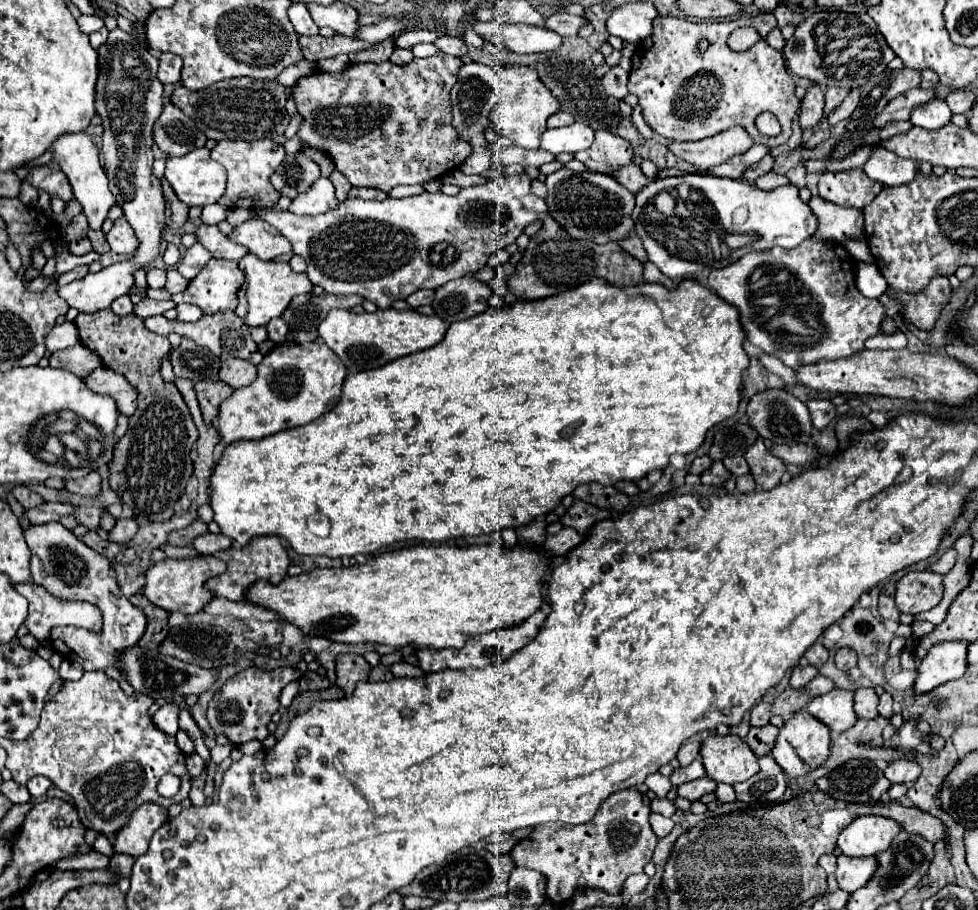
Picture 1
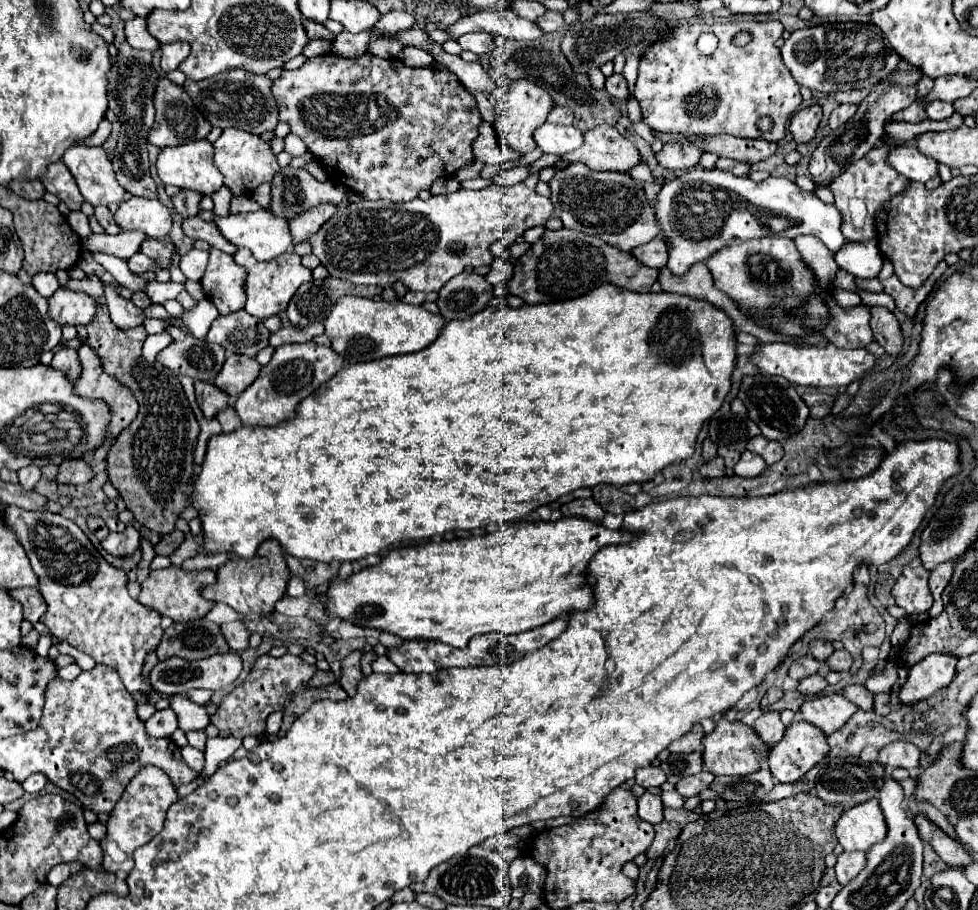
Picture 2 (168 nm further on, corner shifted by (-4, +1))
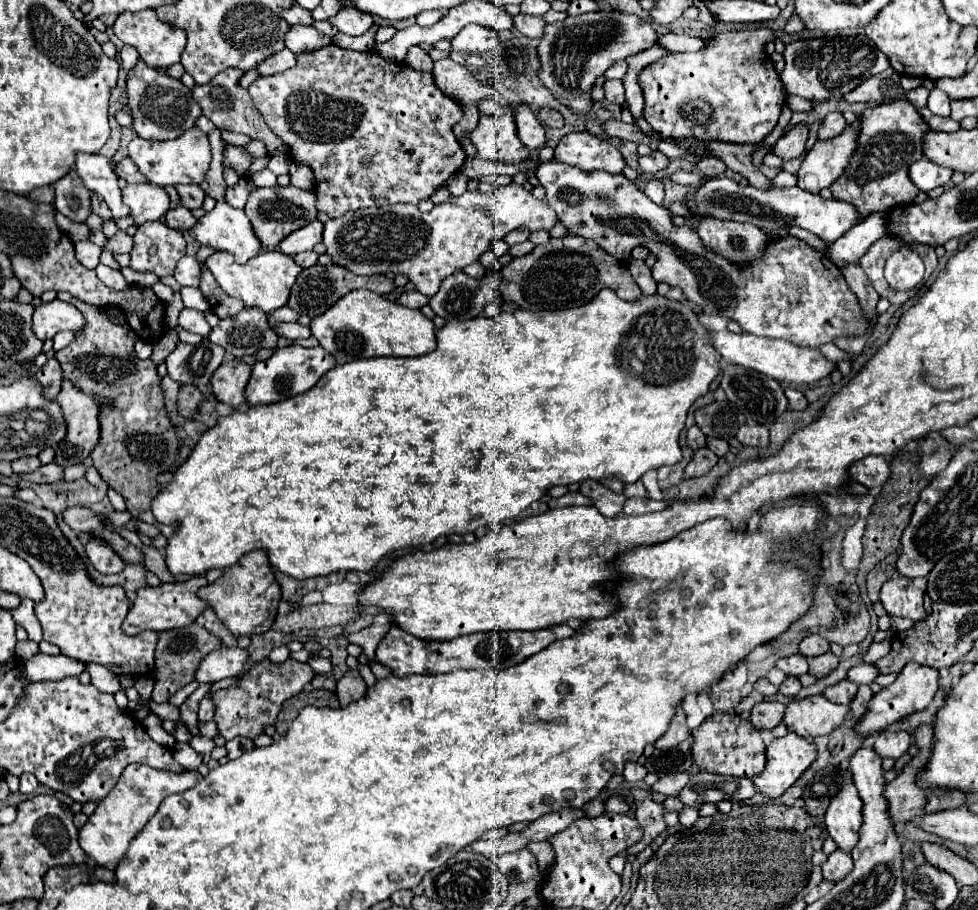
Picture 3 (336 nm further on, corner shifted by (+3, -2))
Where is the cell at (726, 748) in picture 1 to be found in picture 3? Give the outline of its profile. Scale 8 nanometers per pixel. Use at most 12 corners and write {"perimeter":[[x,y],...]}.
{"perimeter":[[734,712],[692,730],[706,772],[752,778],[764,770],[762,732]]}

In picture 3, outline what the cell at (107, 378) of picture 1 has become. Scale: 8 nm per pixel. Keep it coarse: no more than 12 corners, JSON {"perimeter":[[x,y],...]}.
{"perimeter":[[68,380],[56,402],[66,440],[54,462],[82,464],[100,438],[102,402]]}

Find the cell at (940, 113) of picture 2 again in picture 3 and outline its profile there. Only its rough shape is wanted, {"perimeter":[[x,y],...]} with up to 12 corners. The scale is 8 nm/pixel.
{"perimeter":[[934,88],[928,108],[934,114],[950,116],[950,98]]}

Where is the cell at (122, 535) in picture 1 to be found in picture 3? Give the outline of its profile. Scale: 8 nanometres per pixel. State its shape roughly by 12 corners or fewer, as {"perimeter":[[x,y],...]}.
{"perimeter":[[90,540],[86,558],[100,574],[118,574],[124,562],[102,540]]}

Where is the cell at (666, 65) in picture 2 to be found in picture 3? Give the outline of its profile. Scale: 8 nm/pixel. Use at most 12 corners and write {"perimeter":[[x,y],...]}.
{"perimeter":[[774,30],[722,32],[640,72],[644,118],[710,156],[758,144],[784,84]]}

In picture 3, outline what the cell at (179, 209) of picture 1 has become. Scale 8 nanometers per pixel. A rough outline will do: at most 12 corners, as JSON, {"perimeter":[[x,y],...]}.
{"perimeter":[[198,184],[176,186],[188,210],[200,208],[204,190]]}

